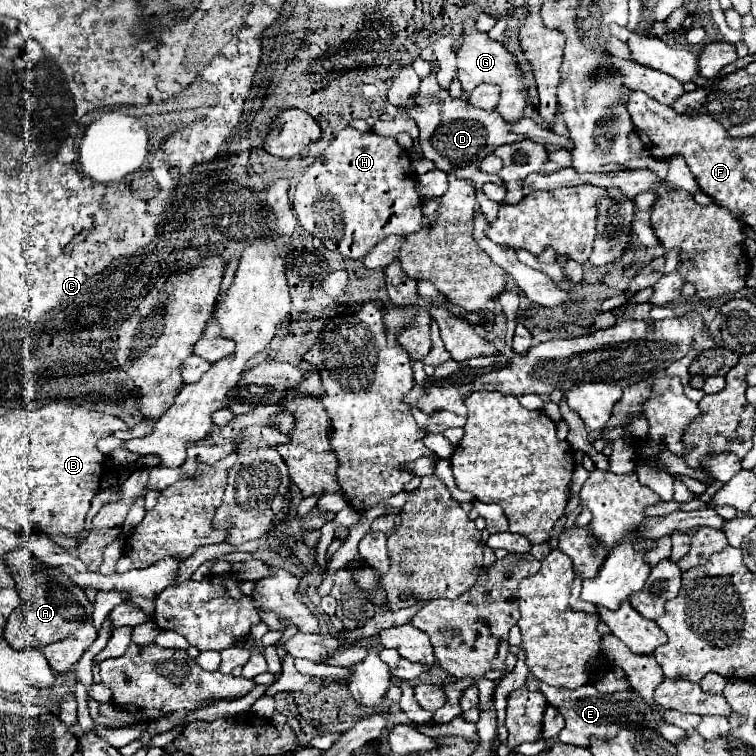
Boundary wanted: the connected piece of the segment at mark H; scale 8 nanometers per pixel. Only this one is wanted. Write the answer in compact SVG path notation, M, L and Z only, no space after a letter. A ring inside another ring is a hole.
M351 126L341 130L337 138L317 156L315 164L301 176L295 188L293 202L299 224L313 236L317 236L325 248L343 254L345 258L363 260L365 254L391 234L415 234L423 222L423 200L415 188L415 174L411 170L411 158L399 148L395 138L377 136L373 132L359 132Z

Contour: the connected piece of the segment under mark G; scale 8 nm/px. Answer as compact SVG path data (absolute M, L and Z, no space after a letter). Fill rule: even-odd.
M467 18L465 20L465 32L463 32L463 46L457 50L457 60L459 60L459 80L463 84L463 94L471 96L471 90L479 84L495 84L501 88L497 112L507 120L509 124L521 120L525 116L527 108L527 74L517 62L517 58L497 40L491 40L485 32L475 30L475 20Z

